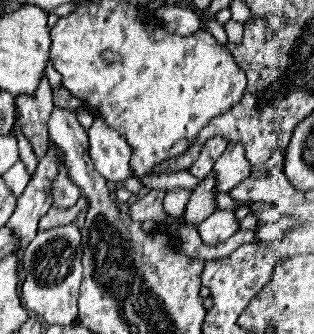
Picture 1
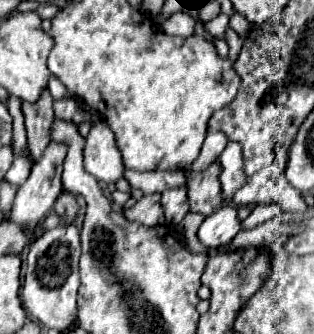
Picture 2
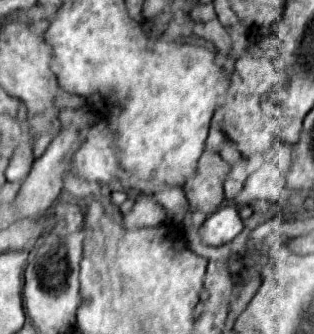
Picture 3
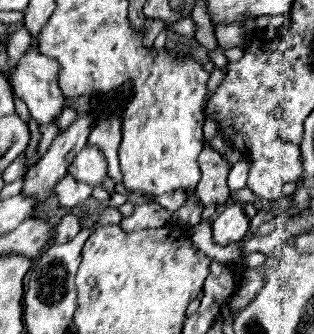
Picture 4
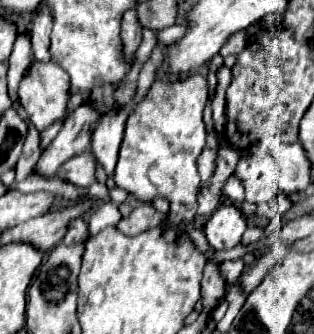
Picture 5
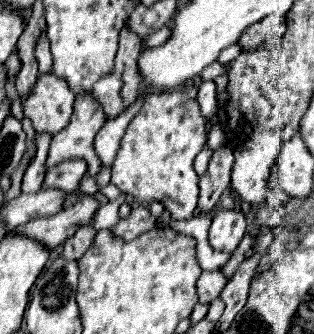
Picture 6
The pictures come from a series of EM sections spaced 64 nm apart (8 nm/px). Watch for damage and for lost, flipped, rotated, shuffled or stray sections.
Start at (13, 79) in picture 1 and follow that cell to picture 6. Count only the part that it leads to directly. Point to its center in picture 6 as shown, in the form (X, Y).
(50, 107)

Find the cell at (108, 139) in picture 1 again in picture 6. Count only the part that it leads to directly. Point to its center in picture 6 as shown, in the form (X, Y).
(67, 176)

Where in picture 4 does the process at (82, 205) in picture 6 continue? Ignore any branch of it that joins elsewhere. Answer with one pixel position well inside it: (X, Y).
(30, 239)

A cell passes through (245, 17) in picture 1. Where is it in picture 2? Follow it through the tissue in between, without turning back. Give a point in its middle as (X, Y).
(238, 24)

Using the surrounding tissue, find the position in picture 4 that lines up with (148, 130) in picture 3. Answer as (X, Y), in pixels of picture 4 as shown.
(147, 129)

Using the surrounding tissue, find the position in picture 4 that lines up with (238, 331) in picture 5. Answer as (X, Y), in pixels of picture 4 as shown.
(240, 330)

